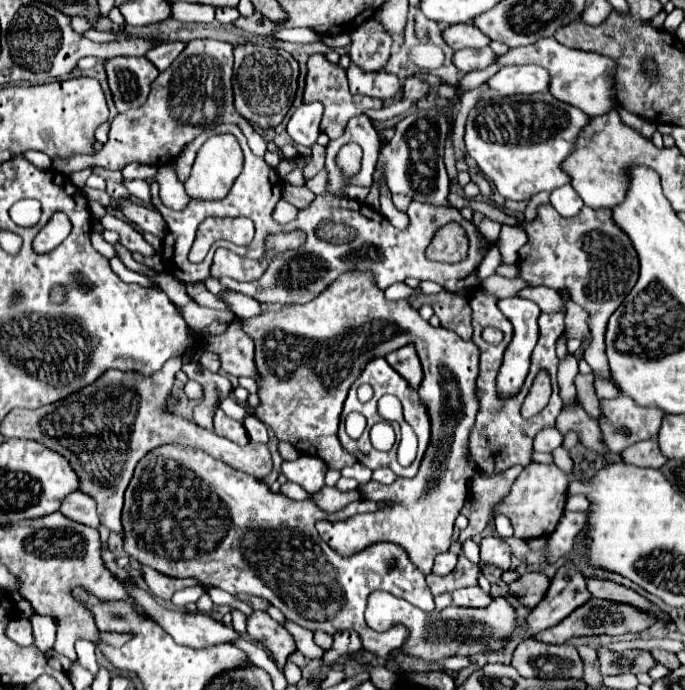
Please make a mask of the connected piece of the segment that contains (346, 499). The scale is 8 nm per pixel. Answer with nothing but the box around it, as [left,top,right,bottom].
[311,486,359,511]

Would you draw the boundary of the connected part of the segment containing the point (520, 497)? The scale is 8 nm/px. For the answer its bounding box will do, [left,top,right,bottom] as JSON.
[495,463,577,541]

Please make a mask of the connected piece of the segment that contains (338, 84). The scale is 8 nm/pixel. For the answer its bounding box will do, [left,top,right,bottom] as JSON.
[303,55,383,139]

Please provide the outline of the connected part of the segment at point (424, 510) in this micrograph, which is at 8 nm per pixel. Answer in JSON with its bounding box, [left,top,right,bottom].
[241,273,479,575]

